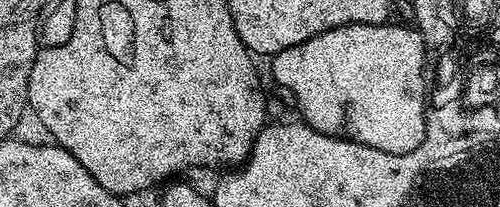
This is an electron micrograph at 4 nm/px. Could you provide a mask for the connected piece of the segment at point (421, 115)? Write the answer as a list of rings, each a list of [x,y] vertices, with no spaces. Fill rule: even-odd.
[[[394,24],[341,25],[287,48],[290,52],[290,81],[296,81],[296,96],[292,101],[294,105],[298,104],[305,124],[311,125],[317,133],[344,137],[392,155],[404,155],[420,147],[426,125],[422,81],[428,76],[428,46],[417,28]]]

